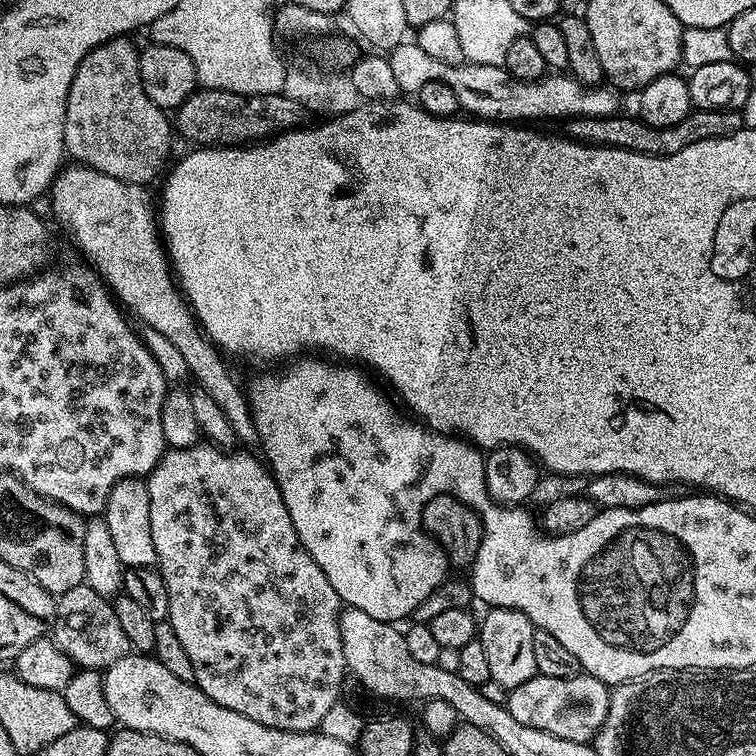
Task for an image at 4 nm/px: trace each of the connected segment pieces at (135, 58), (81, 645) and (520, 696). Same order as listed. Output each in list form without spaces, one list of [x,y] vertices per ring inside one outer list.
[[[116,38],[93,48],[78,66],[68,87],[65,153],[72,156],[73,161],[110,178],[148,186],[156,175],[159,177],[165,171],[172,140],[174,128],[169,113],[154,106],[154,102],[146,98],[146,90],[142,90],[138,48],[128,38]]]
[[[86,583],[66,590],[56,602],[56,619],[50,629],[51,639],[72,659],[73,665],[81,669],[109,668],[118,658],[129,655],[126,634],[118,622],[118,614],[113,603],[105,596],[90,590]]]
[[[537,674],[507,693],[506,707],[518,722],[522,722],[522,726],[534,726],[534,730],[546,730],[546,734],[587,744],[595,741],[602,722],[606,722],[609,691],[609,685],[587,674],[570,678]]]

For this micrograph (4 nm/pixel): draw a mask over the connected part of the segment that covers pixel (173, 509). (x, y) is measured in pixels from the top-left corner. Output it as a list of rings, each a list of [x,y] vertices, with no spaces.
[[[197,442],[189,448],[169,447],[156,463],[156,469],[146,477],[150,494],[150,535],[154,538],[156,564],[160,576],[166,582],[168,595],[166,623],[174,626],[174,634],[178,634],[178,642],[182,642],[182,647],[186,649],[186,655],[194,666],[196,687],[201,688],[211,700],[218,702],[218,706],[226,706],[226,710],[238,710],[238,714],[246,714],[246,718],[254,718],[254,722],[262,722],[262,726],[287,732],[310,732],[319,729],[330,706],[334,706],[342,696],[340,687],[344,684],[344,676],[346,677],[340,633],[342,601],[334,586],[330,586],[330,578],[322,574],[322,566],[318,566],[318,562],[310,558],[306,546],[302,546],[294,530],[294,522],[290,522],[286,502],[282,502],[276,477],[265,461],[259,455],[251,456],[248,453],[251,451],[236,451],[225,450],[211,442]]]

